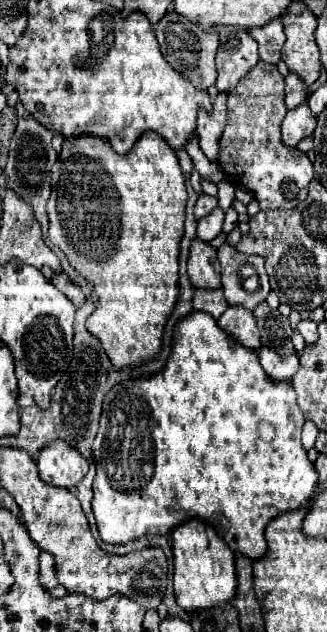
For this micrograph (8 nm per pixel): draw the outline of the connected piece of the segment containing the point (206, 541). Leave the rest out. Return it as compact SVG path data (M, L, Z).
M188 520L186 524L180 524L170 536L174 542L174 594L178 606L186 612L196 612L232 602L238 580L234 552L226 546L226 542L200 520Z

